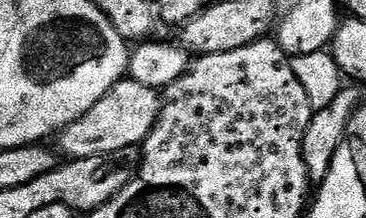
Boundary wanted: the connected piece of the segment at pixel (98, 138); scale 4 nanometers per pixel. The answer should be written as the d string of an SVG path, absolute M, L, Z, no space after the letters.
M122 78L110 92L99 98L99 102L95 102L95 106L91 106L91 110L87 110L87 114L61 129L56 137L56 147L62 157L78 160L144 145L161 113L162 103L158 89L143 86L131 78Z

